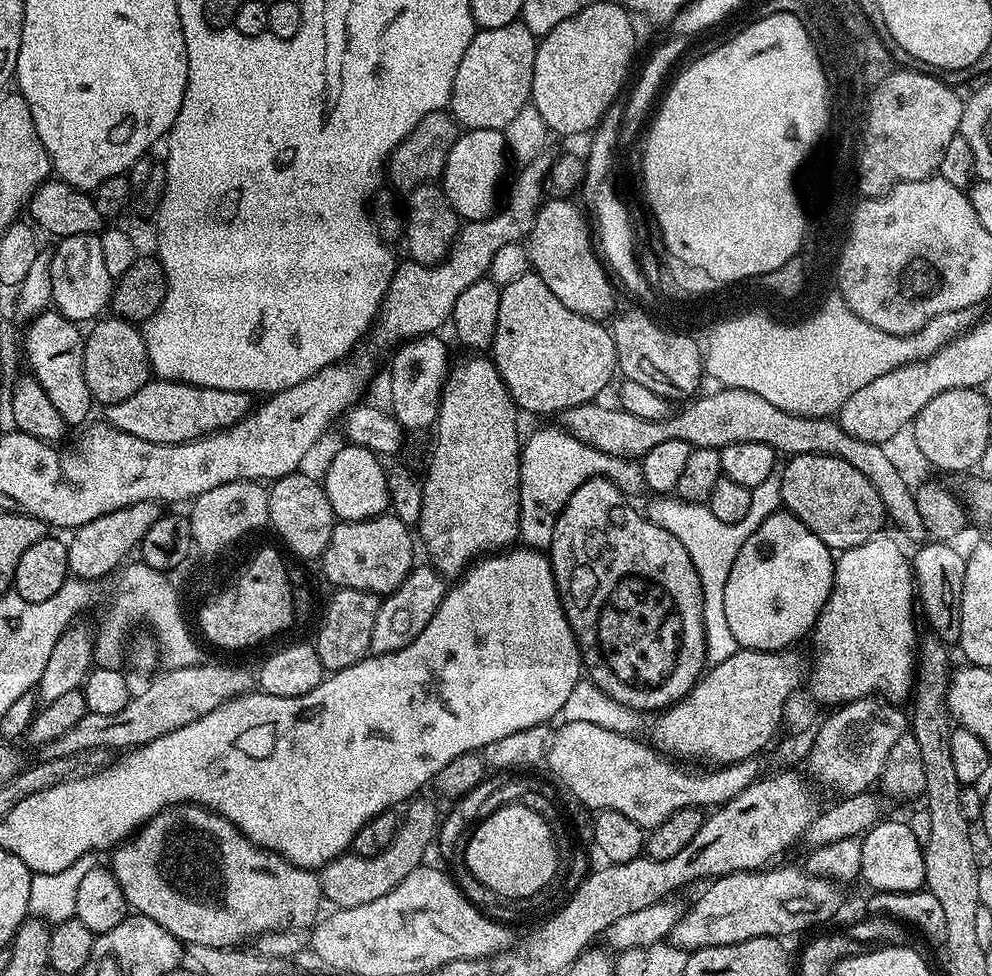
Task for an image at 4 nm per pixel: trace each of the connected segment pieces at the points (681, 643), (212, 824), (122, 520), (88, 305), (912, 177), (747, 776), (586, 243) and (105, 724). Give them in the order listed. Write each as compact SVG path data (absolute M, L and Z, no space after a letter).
M591 476L586 482L582 482L582 486L578 486L578 490L574 490L574 494L570 494L566 506L556 520L554 538L552 545L546 550L546 555L552 562L552 573L556 590L560 595L560 605L564 608L576 644L580 648L580 663L587 679L594 686L598 686L598 690L614 698L614 702L621 709L633 708L636 712L655 713L657 710L667 710L683 700L684 695L696 685L705 671L702 592L700 579L694 570L694 562L690 562L690 554L686 554L686 546L682 546L682 542L678 542L678 538L671 536L662 526L649 520L647 515L640 513L639 516L627 503L631 504L613 480L609 480L606 476Z
M199 804L163 808L153 820L137 828L131 838L111 849L110 856L110 870L118 886L122 886L125 905L133 913L154 918L158 926L170 930L182 942L235 949L245 943L243 940L259 938L265 932L307 929L321 915L320 877L315 871L300 868L278 853L261 848L245 838L225 816Z
M147 500L94 518L94 522L86 522L86 526L75 529L71 533L72 540L67 541L69 573L85 582L97 582L96 580L110 575L117 567L116 572L133 555L134 549L146 534L146 530L154 526L154 522L160 515L162 515L161 505Z
M99 235L65 236L57 244L60 245L54 248L52 257L52 304L55 311L61 312L67 320L95 321L103 313L100 311L109 307L114 287L114 278L110 274L110 270L106 270L106 262L102 259L102 242Z
M910 71L907 75L893 76L877 92L872 103L871 123L868 124L866 146L863 150L862 181L865 192L882 193L906 182L918 182L935 177L940 171L942 154L960 130L964 100L957 89L945 84L939 75L927 71Z
M570 722L561 723L558 731L553 735L552 743L546 757L546 765L554 775L560 779L560 784L569 793L569 797L575 798L590 810L603 810L606 812L621 812L630 818L639 828L651 830L666 822L670 814L674 814L683 808L693 806L719 806L732 800L742 790L755 784L758 779L755 759L739 760L737 764L725 764L717 767L712 772L699 772L699 767L692 766L687 772L683 763L669 758L656 751L655 747L647 743L639 744L632 736L623 736L614 730L606 730L602 726L594 726L594 722Z
M548 198L540 205L534 226L526 237L528 263L531 271L540 276L550 290L554 290L562 306L589 316L591 320L603 321L604 316L613 315L612 307L616 304L616 296L612 293L613 281L594 247L593 237L592 240L588 237L588 224L583 214L572 203L571 199Z
M199 662L190 666L182 666L181 669L167 669L161 671L161 676L156 676L144 689L137 691L132 700L118 714L94 714L85 711L84 715L75 717L69 723L66 734L54 738L48 744L39 745L38 754L40 760L57 760L67 756L79 757L81 754L105 750L104 748L120 748L119 750L131 750L139 748L141 744L154 742L154 738L162 738L162 734L170 734L174 730L182 730L182 726L190 726L190 722L200 720L210 710L218 710L227 700L233 700L235 696L243 696L253 691L254 680L248 677L244 668L227 668L224 664L206 664Z

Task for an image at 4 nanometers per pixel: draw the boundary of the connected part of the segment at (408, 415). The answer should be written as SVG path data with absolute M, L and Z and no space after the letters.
M429 334L405 341L397 347L390 366L391 415L405 431L431 429L440 409L440 394L450 370L448 350L440 336Z

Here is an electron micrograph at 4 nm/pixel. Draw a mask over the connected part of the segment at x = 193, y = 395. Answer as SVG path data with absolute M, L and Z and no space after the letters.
M152 378L122 402L107 405L104 418L123 433L155 444L185 444L236 425L253 409L252 400L253 397L246 392L214 390Z

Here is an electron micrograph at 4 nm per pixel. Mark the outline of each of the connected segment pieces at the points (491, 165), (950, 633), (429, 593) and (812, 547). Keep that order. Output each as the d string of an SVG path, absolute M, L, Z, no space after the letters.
M473 128L457 135L445 158L442 173L442 191L461 221L486 220L497 207L496 191L500 188L500 175L504 172L506 147L503 131Z
M924 542L916 553L911 553L910 563L914 577L914 588L918 593L918 604L924 607L924 616L928 619L931 635L936 636L943 644L952 646L959 641L960 623L962 622L962 582L966 578L966 556L962 551L952 548L948 542Z
M413 567L408 577L402 582L402 586L398 586L398 590L394 590L389 596L381 599L378 618L374 618L374 630L370 634L372 652L381 656L410 646L410 642L414 642L414 638L418 638L418 634L426 630L430 618L434 618L438 606L444 600L445 591L445 577L441 576L435 568Z
M773 510L762 526L742 542L742 550L738 550L734 566L730 566L730 578L726 578L726 619L737 645L759 652L783 652L796 646L804 635L805 639L815 629L822 606L826 606L832 593L835 573L833 549L828 548L826 542L822 542L791 512Z

